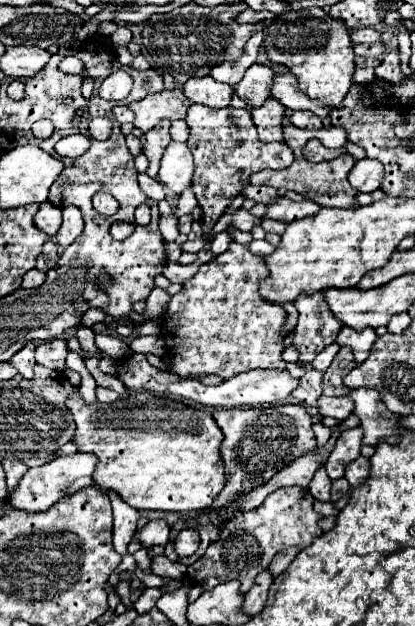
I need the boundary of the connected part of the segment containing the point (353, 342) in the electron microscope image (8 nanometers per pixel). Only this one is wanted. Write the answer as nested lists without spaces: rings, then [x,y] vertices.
[[[343,327],[337,335],[337,343],[339,347],[349,347],[355,355],[355,363],[363,363],[375,343],[377,335],[375,329],[363,329],[363,331],[355,331],[351,327]]]

